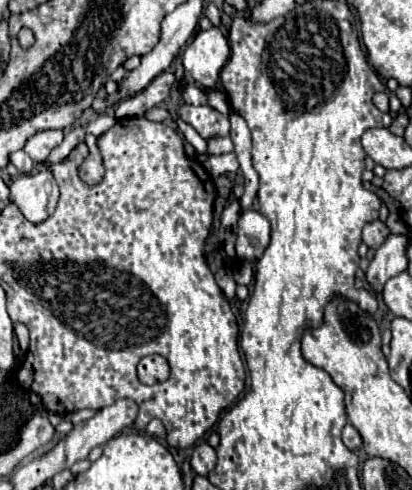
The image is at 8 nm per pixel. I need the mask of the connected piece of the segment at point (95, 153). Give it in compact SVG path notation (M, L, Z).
M87 134L85 136L85 144L89 148L89 156L83 160L83 164L79 166L79 178L89 184L89 186L95 186L103 180L103 174L105 174L105 168L103 168L103 158L101 158L101 152L97 148L97 138L93 134Z

